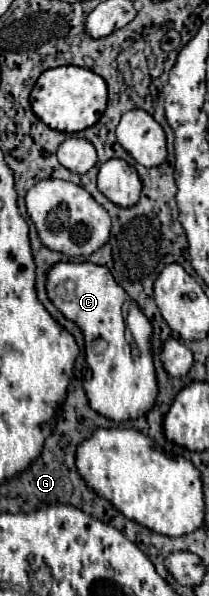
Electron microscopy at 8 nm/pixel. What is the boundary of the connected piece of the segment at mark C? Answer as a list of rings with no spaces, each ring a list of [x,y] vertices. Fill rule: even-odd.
[[[55,263],[47,273],[45,289],[51,303],[83,333],[85,363],[91,369],[91,381],[83,381],[83,389],[87,393],[91,409],[111,421],[137,419],[139,415],[147,413],[157,397],[155,367],[149,355],[151,323],[139,311],[139,307],[135,307],[131,297],[115,283],[115,279],[111,279],[111,273],[105,267],[95,267],[93,263]]]

